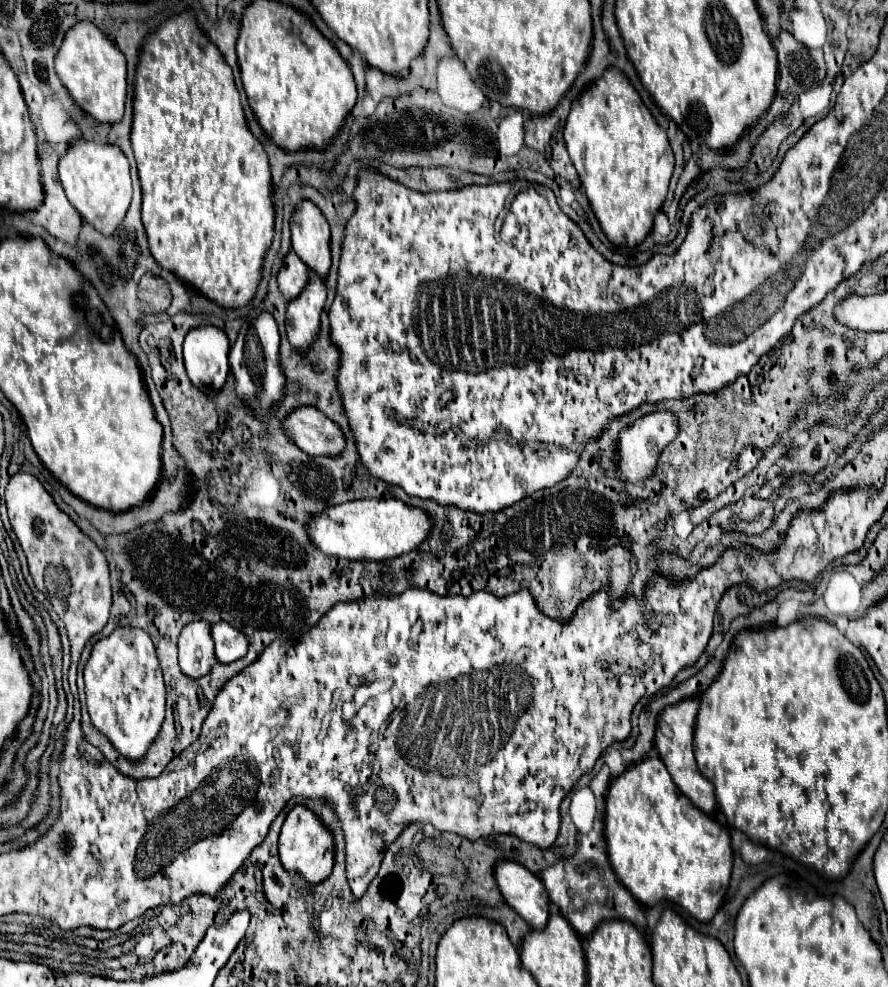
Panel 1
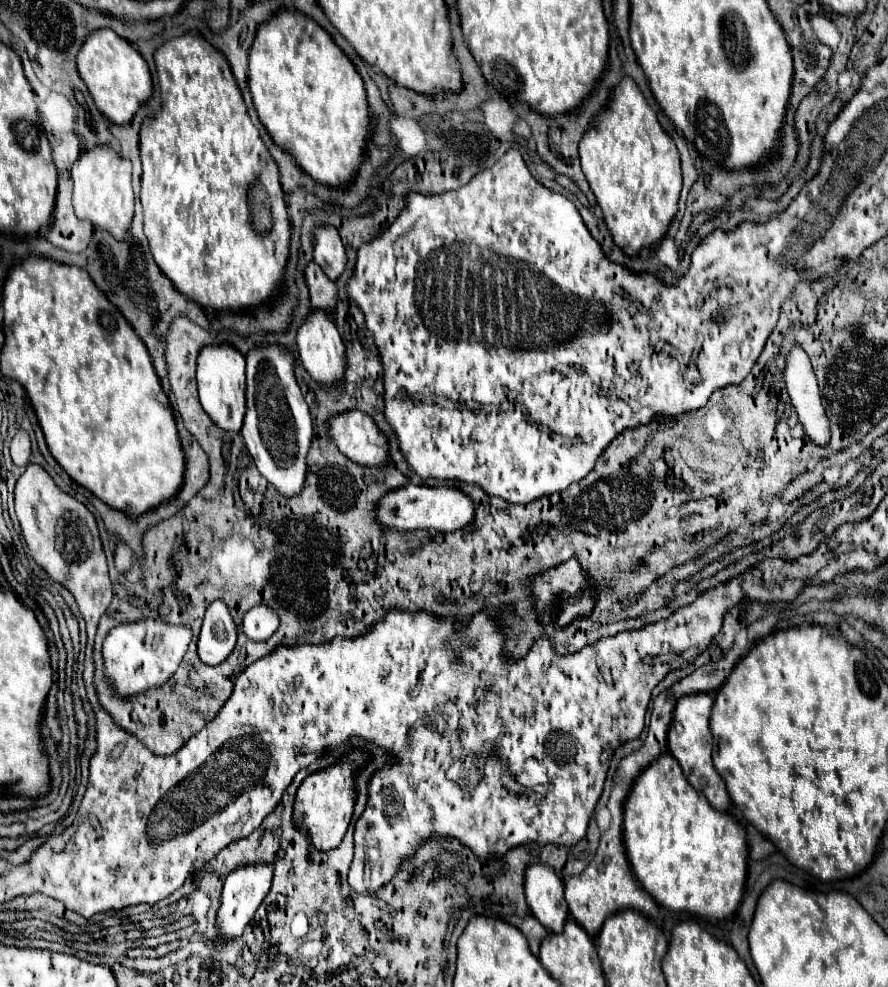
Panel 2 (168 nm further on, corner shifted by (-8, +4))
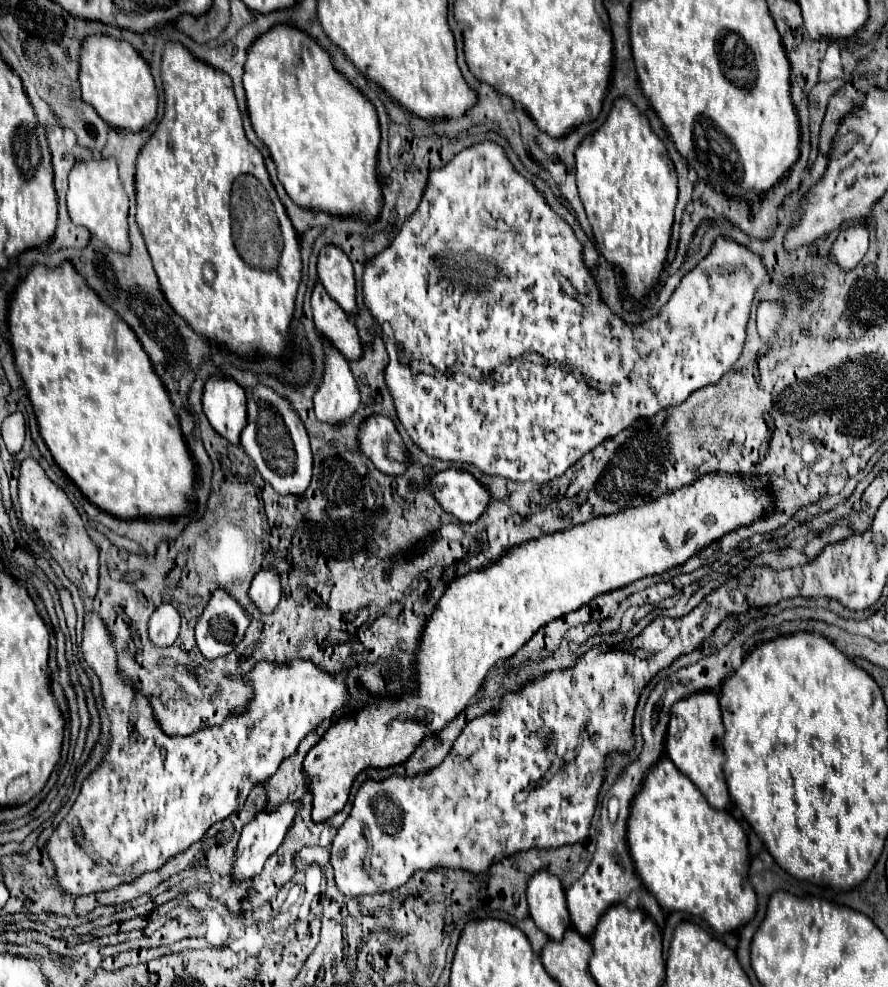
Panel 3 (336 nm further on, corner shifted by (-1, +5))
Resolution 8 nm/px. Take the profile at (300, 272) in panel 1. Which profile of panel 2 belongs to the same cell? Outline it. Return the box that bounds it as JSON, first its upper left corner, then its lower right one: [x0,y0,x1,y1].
[305,262,337,314]

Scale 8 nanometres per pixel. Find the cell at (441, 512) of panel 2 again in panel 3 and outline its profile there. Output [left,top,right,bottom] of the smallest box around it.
[430,469,488,523]

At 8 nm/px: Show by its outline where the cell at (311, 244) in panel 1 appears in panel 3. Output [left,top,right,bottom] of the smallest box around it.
[318,245,356,313]

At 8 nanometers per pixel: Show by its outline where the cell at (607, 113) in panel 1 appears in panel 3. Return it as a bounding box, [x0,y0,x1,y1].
[574,97,678,299]

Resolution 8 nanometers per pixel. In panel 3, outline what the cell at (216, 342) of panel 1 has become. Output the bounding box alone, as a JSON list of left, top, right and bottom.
[202,375,246,443]

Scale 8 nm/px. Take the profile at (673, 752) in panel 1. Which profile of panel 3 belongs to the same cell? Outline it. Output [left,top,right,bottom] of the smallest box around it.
[666,691,730,809]

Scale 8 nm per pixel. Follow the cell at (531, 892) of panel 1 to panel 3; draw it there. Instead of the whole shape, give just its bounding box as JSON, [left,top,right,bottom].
[526,869,570,939]

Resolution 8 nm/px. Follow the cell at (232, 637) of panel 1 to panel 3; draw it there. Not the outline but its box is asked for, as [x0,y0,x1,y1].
[248,569,280,615]

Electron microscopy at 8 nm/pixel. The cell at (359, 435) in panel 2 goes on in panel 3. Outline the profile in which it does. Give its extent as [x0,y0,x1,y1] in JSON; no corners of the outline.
[358,415,408,475]

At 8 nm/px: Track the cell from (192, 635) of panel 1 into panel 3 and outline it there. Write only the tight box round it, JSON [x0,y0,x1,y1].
[196,589,250,659]

